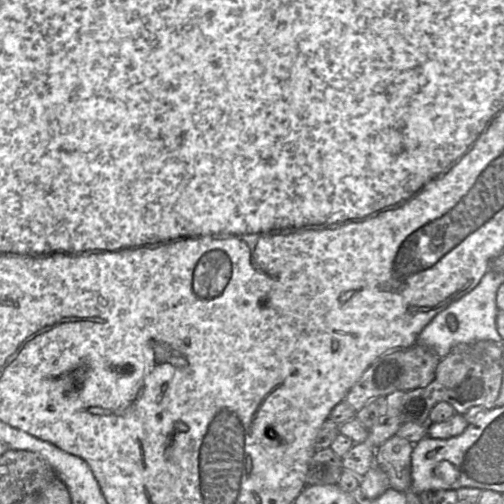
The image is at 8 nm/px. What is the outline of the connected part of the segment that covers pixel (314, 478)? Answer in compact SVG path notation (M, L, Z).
M330 447L317 450L309 462L306 486L337 484L343 469L342 458Z

